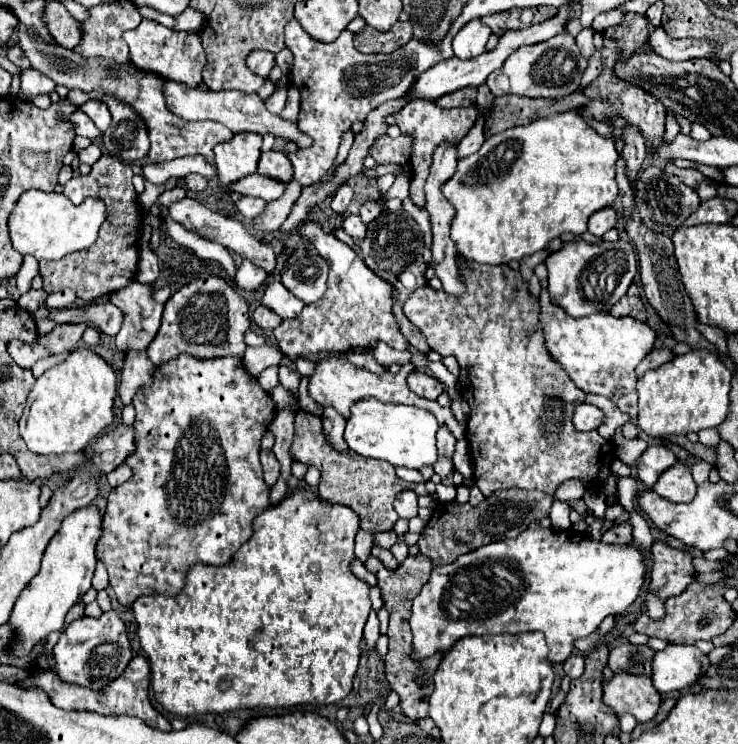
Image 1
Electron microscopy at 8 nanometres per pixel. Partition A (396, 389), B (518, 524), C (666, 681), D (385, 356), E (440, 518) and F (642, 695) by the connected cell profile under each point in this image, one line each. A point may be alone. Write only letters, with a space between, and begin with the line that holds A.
A
B E
C
D
F

